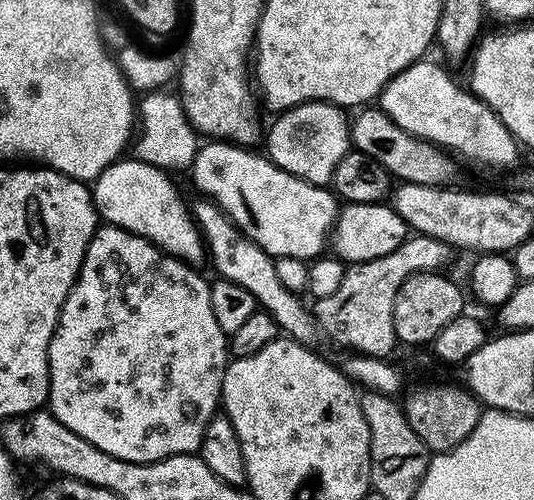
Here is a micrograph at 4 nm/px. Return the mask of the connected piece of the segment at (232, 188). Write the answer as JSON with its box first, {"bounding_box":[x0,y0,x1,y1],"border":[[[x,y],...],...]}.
{"bounding_box":[190,142,337,261],"border":[[[205,142],[198,147],[190,168],[192,183],[203,198],[220,207],[232,224],[267,255],[305,261],[321,258],[336,223],[337,196],[327,186],[294,177],[275,167],[271,159],[256,153],[234,143]]]}

